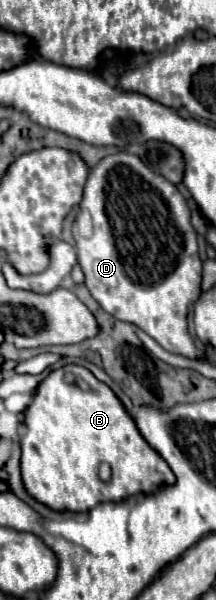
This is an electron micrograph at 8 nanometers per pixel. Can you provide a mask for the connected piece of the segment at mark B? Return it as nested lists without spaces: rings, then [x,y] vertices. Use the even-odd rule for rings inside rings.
[[[68,364],[64,368],[52,370],[38,384],[32,404],[24,410],[24,426],[26,432],[20,440],[22,482],[24,488],[28,486],[28,494],[50,510],[88,512],[98,502],[120,502],[128,496],[148,494],[153,489],[162,487],[162,484],[174,482],[172,470],[168,468],[164,458],[148,446],[124,404],[116,398],[116,394],[112,394],[112,390],[104,382],[100,382],[90,370],[82,366]],[[102,462],[108,462],[112,468],[112,478],[108,484],[100,482],[98,478],[98,466]]]

